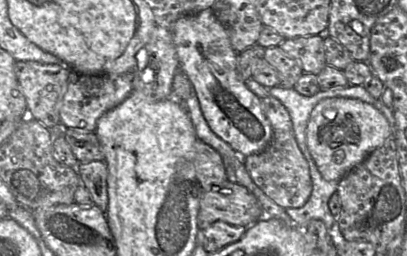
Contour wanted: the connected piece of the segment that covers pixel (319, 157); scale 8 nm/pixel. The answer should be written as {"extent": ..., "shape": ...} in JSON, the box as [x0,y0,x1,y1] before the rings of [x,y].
{"extent":[306,97,391,181],"shape":[[[335,97],[320,101],[311,111],[306,128],[307,146],[317,169],[327,181],[339,181],[391,137],[386,117],[359,99]]]}

